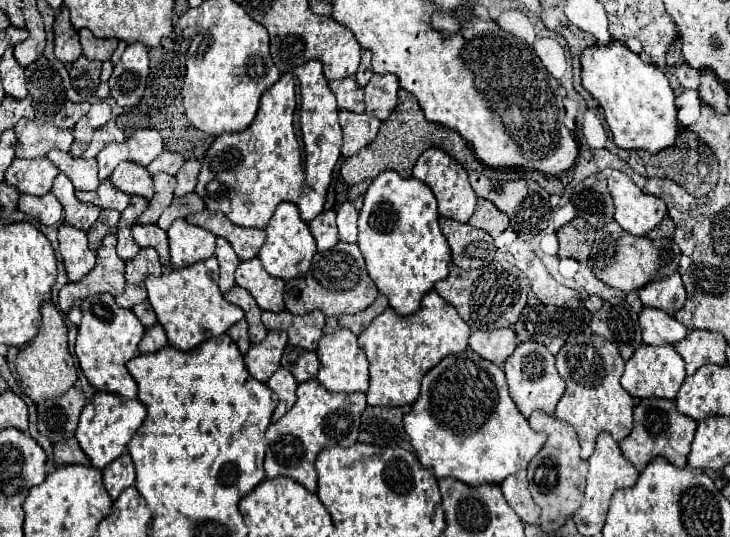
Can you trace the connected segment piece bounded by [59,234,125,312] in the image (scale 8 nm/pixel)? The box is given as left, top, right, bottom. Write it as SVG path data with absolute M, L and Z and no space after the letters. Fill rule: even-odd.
M105 236L101 248L97 250L97 266L79 282L69 282L59 292L59 308L69 312L77 300L85 300L95 294L109 292L113 296L123 294L125 290L125 262L115 252L117 236Z

